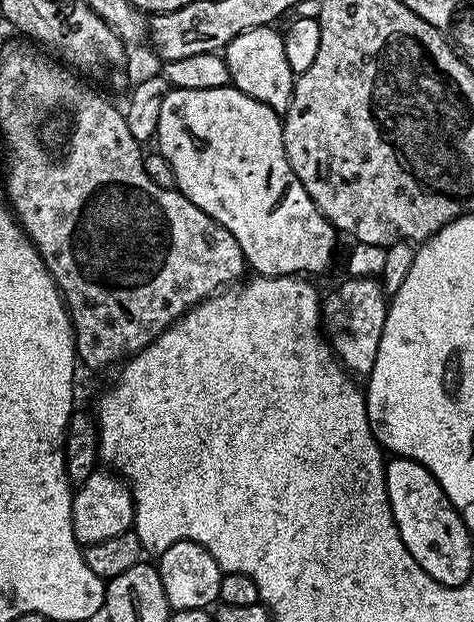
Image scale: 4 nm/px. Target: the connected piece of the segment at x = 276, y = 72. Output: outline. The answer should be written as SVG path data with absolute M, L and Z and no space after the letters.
M271 26L245 30L229 41L221 55L231 75L230 83L237 90L249 94L249 98L269 106L274 112L283 114L293 98L297 74L285 58L284 33L274 30Z

